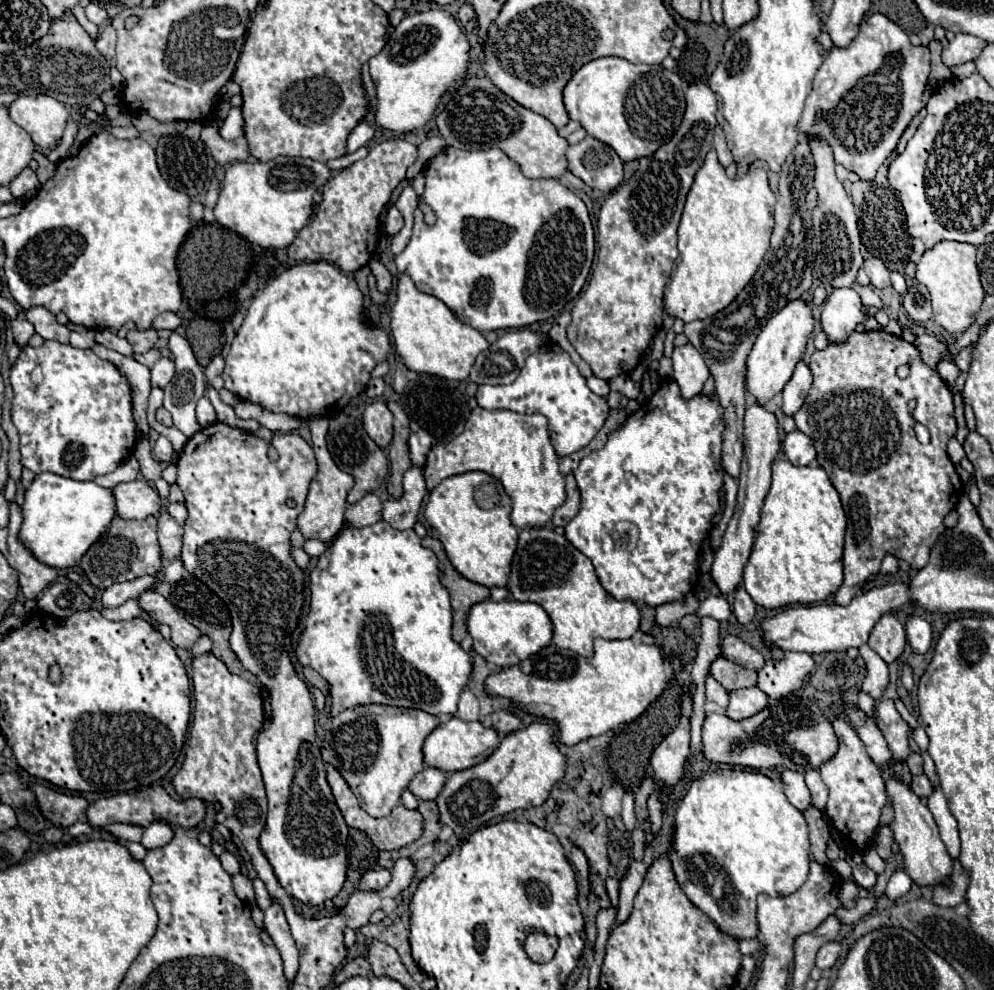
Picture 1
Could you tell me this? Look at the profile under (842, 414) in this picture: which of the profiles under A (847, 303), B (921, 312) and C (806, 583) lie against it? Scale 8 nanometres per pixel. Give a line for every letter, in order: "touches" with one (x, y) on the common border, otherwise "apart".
A: touches (844, 341)
B: apart
C: touches (846, 522)

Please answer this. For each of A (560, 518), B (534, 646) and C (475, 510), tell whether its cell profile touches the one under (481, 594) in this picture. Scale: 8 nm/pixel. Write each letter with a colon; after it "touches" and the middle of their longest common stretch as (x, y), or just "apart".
A: apart
B: touches (469, 612)
C: touches (455, 567)

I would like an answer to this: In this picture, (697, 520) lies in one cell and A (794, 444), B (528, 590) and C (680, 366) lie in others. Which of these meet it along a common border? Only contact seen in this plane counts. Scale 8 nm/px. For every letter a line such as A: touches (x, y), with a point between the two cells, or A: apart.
A: apart
B: touches (596, 573)
C: touches (681, 392)

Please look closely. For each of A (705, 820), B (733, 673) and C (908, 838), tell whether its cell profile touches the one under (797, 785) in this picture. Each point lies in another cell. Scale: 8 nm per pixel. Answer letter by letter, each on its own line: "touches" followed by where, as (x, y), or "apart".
A: touches (787, 797)
B: apart
C: apart

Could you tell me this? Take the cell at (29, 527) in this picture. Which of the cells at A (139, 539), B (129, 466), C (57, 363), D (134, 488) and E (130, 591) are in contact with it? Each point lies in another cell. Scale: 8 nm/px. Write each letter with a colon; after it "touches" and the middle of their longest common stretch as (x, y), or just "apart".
A: touches (95, 541)
B: touches (102, 485)
C: touches (64, 475)
D: touches (115, 501)
E: apart

